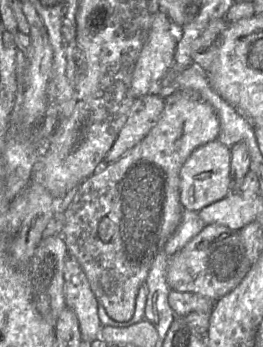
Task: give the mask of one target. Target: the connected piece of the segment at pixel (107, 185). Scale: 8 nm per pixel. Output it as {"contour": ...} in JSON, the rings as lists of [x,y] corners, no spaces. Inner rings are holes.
{"contour":[[[171,90],[166,94],[165,105],[162,114],[150,132],[122,157],[111,163],[102,165],[90,177],[82,181],[78,185],[76,193],[71,203],[64,211],[63,215],[59,215],[63,217],[63,227],[60,233],[55,235],[60,235],[63,238],[66,244],[68,255],[75,258],[80,264],[81,268],[87,276],[91,290],[93,291],[97,302],[100,302],[102,304],[111,319],[115,321],[127,321],[132,318],[135,310],[135,301],[138,290],[142,285],[144,285],[155,257],[162,251],[167,240],[175,232],[182,218],[184,207],[180,202],[180,170],[185,161],[195,149],[218,138],[219,130],[220,124],[216,112],[214,111],[213,107],[202,100],[197,93],[190,90]],[[104,217],[107,217],[112,224],[111,231],[107,233],[107,236],[110,240],[104,240],[99,236],[99,224]]]}

